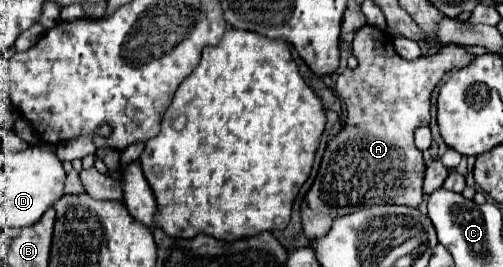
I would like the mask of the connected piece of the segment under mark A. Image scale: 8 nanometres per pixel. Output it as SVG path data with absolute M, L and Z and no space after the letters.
M362 26L354 34L352 42L352 54L358 58L358 68L344 70L336 80L336 92L342 96L348 108L348 120L346 126L328 142L318 176L302 200L302 228L304 234L312 240L324 236L328 228L332 226L334 218L352 214L362 208L370 208L378 204L402 204L402 206L420 206L424 192L422 192L422 180L424 180L424 160L422 152L414 146L414 132L420 126L430 124L430 94L436 88L436 84L442 80L446 72L452 68L468 66L476 56L466 52L464 46L446 44L440 52L430 56L420 56L416 60L406 60L396 54L392 46L392 38L386 38L388 34L376 26Z

